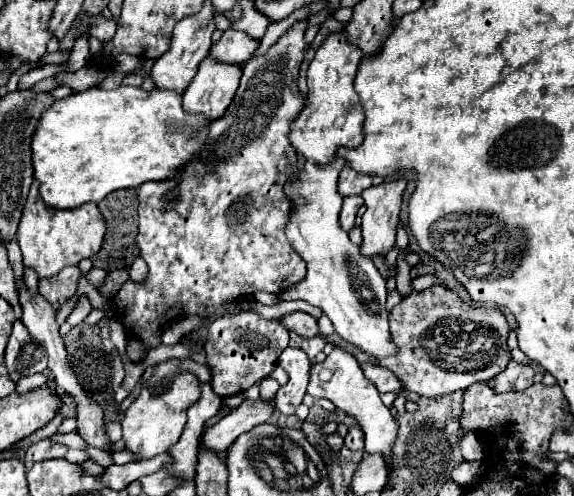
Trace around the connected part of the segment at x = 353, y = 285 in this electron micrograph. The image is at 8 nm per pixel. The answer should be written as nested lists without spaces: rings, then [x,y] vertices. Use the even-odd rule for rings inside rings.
[[[341,31],[341,33],[331,33],[325,39],[325,43],[319,47],[319,51],[315,53],[315,59],[309,65],[309,71],[307,71],[307,87],[309,87],[307,101],[305,101],[305,107],[297,113],[295,121],[291,123],[291,133],[289,133],[289,143],[295,149],[295,153],[305,159],[305,165],[299,173],[289,171],[287,173],[287,185],[285,185],[287,197],[293,203],[285,233],[287,233],[289,245],[307,263],[307,275],[305,275],[303,281],[285,289],[279,297],[283,301],[303,299],[303,301],[319,307],[333,321],[337,335],[343,341],[347,341],[347,343],[355,345],[359,351],[367,353],[371,361],[377,361],[377,359],[383,359],[383,357],[395,353],[395,345],[389,339],[389,321],[387,321],[387,311],[385,311],[385,297],[387,297],[385,279],[381,277],[381,273],[377,271],[373,261],[369,257],[361,255],[359,247],[351,243],[349,233],[341,227],[339,211],[341,211],[343,197],[337,191],[339,173],[347,163],[343,157],[337,155],[337,149],[339,147],[355,149],[363,143],[365,113],[363,113],[359,95],[353,89],[353,81],[355,81],[361,57],[363,57],[361,51],[357,47],[353,47],[347,41],[345,31]]]

